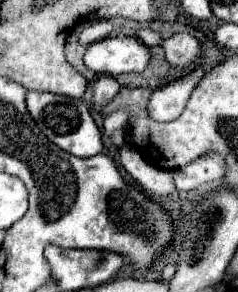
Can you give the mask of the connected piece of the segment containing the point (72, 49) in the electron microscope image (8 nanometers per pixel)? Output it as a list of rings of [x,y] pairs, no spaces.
[[[72,34],[72,36],[66,40],[66,58],[68,58],[68,62],[70,62],[80,74],[84,74],[84,76],[90,80],[88,70],[86,70],[86,66],[84,66],[84,62],[82,62],[82,54],[84,54],[84,46],[80,46],[80,44],[78,44],[78,38]]]

